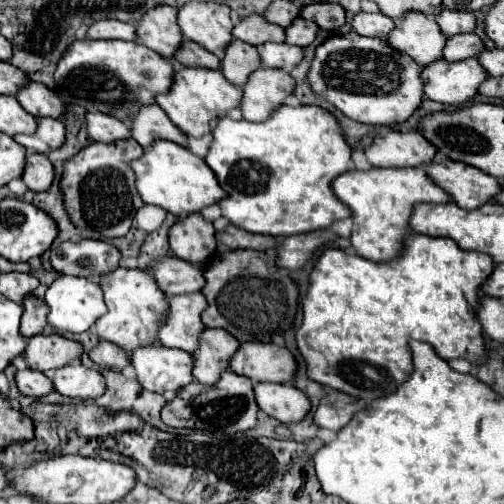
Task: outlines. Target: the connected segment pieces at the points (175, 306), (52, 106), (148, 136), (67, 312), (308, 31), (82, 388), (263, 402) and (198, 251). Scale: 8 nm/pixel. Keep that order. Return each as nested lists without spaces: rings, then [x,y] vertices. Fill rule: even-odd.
[[[202,292],[170,296],[166,320],[158,330],[158,342],[168,348],[180,348],[186,352],[196,350],[198,336],[204,330],[204,324],[200,320],[204,308],[206,298]]]
[[[26,80],[22,84],[22,88],[16,94],[16,100],[28,114],[34,114],[34,118],[38,116],[60,118],[64,114],[62,100],[52,90],[48,90],[44,84],[38,84],[32,80]]]
[[[156,104],[142,106],[136,114],[130,116],[130,136],[144,150],[158,138],[186,146],[186,134],[182,134],[172,122],[168,122],[168,116]]]
[[[60,276],[46,292],[46,304],[50,308],[48,312],[48,324],[58,332],[86,332],[106,310],[106,304],[102,300],[102,290],[96,282],[88,278],[78,276]]]
[[[296,18],[296,22],[292,22],[292,26],[286,28],[286,42],[304,48],[316,38],[316,32],[318,32],[318,26],[314,22]]]
[[[68,364],[64,368],[58,368],[54,372],[54,388],[62,394],[62,396],[70,396],[70,398],[96,398],[100,394],[104,394],[106,390],[106,382],[102,378],[102,374],[94,368],[86,368],[82,364]]]
[[[256,382],[254,394],[260,410],[270,414],[282,424],[298,422],[310,410],[308,396],[302,390],[298,390],[294,384]]]
[[[202,214],[178,218],[168,230],[170,250],[192,264],[204,264],[216,252],[214,226]]]

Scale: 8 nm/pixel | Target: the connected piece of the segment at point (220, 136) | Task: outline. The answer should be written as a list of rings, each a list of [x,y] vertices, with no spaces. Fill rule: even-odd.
[[[278,106],[272,116],[264,122],[246,122],[246,120],[230,120],[230,118],[220,118],[214,128],[212,128],[212,144],[208,154],[204,156],[204,162],[212,168],[212,172],[216,174],[220,186],[226,190],[226,198],[222,198],[218,202],[218,206],[224,210],[224,218],[230,220],[230,224],[240,226],[252,234],[266,234],[266,236],[292,236],[292,234],[300,234],[300,232],[310,232],[310,230],[318,230],[318,228],[330,228],[330,224],[334,220],[342,220],[346,216],[350,216],[350,210],[334,196],[332,192],[332,178],[336,178],[342,172],[348,172],[354,168],[352,160],[350,160],[350,146],[346,144],[346,140],[342,138],[342,130],[336,122],[336,118],[332,114],[328,114],[326,110],[318,108],[318,106]]]

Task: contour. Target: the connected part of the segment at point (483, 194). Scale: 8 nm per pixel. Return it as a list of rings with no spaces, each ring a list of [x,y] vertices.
[[[430,162],[426,164],[426,174],[434,184],[444,188],[460,208],[466,210],[486,204],[500,190],[500,182],[496,178],[464,162]]]

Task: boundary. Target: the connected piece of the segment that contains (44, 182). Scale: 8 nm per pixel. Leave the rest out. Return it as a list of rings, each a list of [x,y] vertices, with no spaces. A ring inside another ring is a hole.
[[[36,152],[26,154],[22,182],[34,192],[42,192],[42,190],[50,188],[52,180],[54,180],[54,168],[52,168],[50,160],[44,154],[36,154]]]

